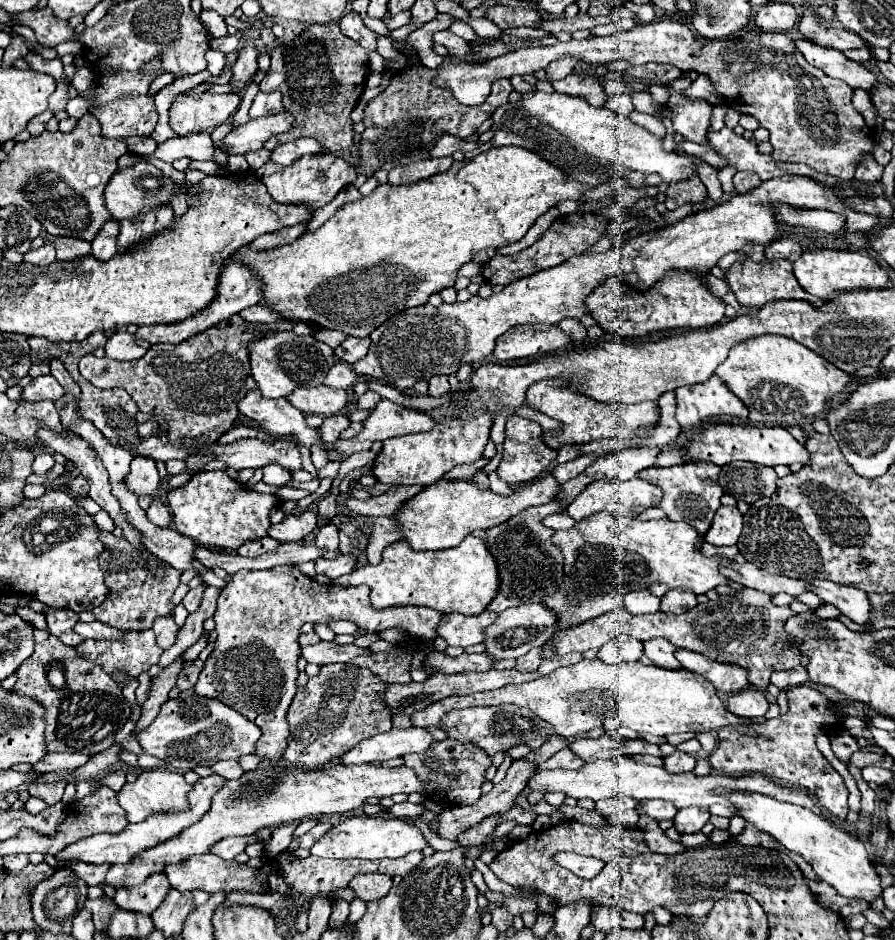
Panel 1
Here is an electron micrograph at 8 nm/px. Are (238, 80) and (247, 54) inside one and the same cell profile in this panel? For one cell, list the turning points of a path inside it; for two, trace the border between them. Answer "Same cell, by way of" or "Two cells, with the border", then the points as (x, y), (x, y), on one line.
Same cell, by way of (239, 70)

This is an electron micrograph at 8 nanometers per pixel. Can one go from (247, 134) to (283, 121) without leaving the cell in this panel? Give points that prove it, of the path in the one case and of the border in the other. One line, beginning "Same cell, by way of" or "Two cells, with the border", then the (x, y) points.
Same cell, by way of (265, 126)

